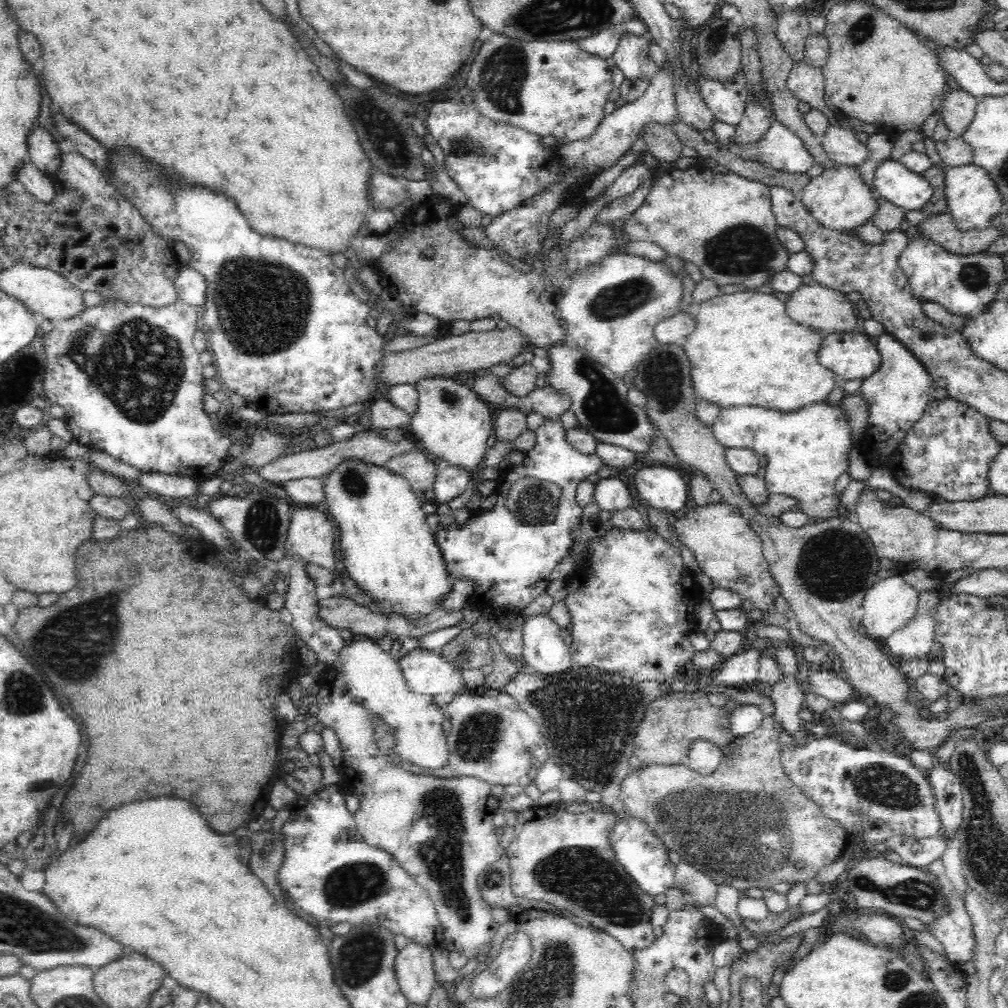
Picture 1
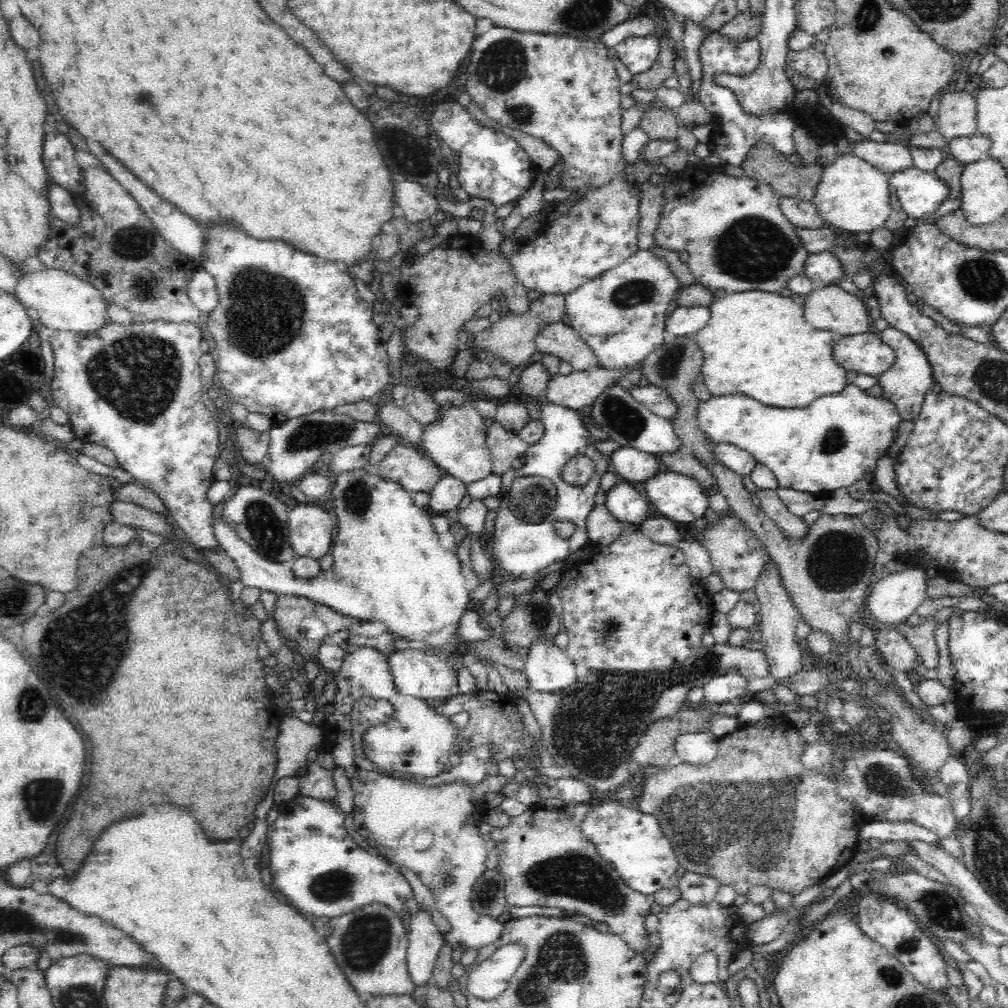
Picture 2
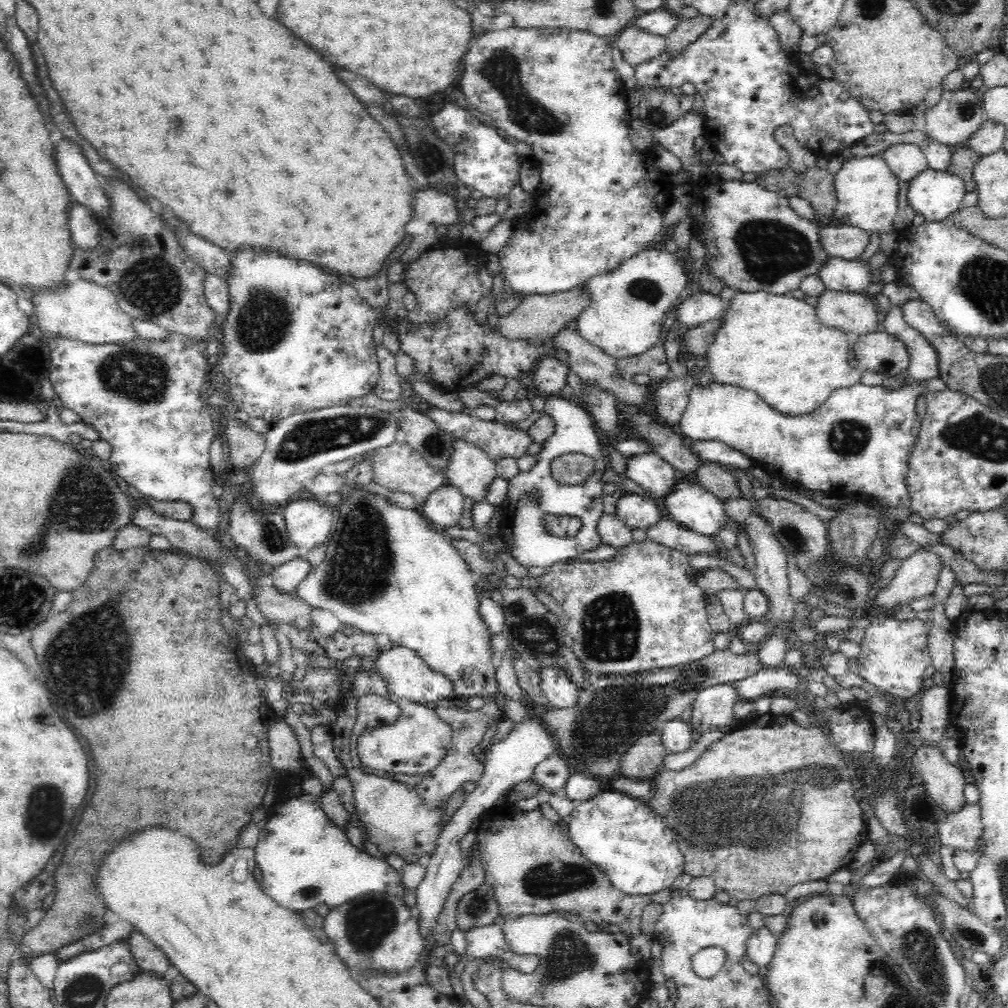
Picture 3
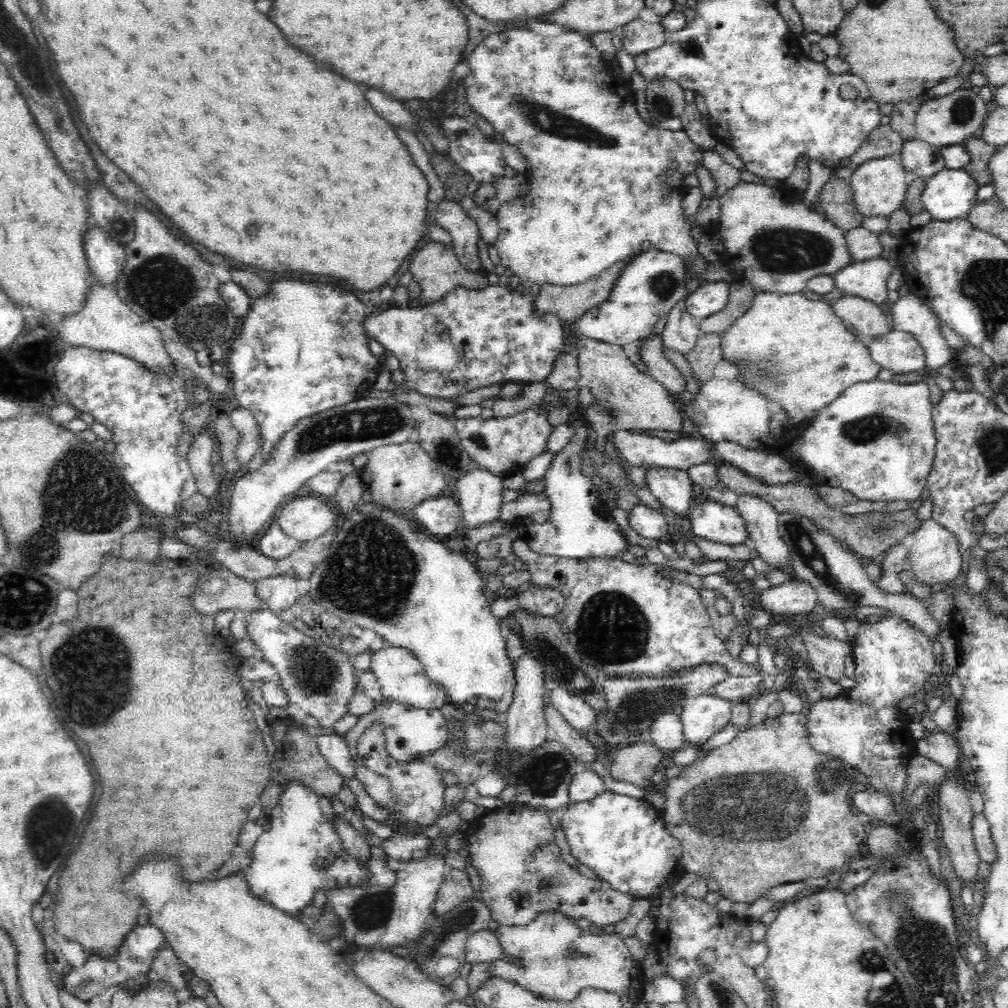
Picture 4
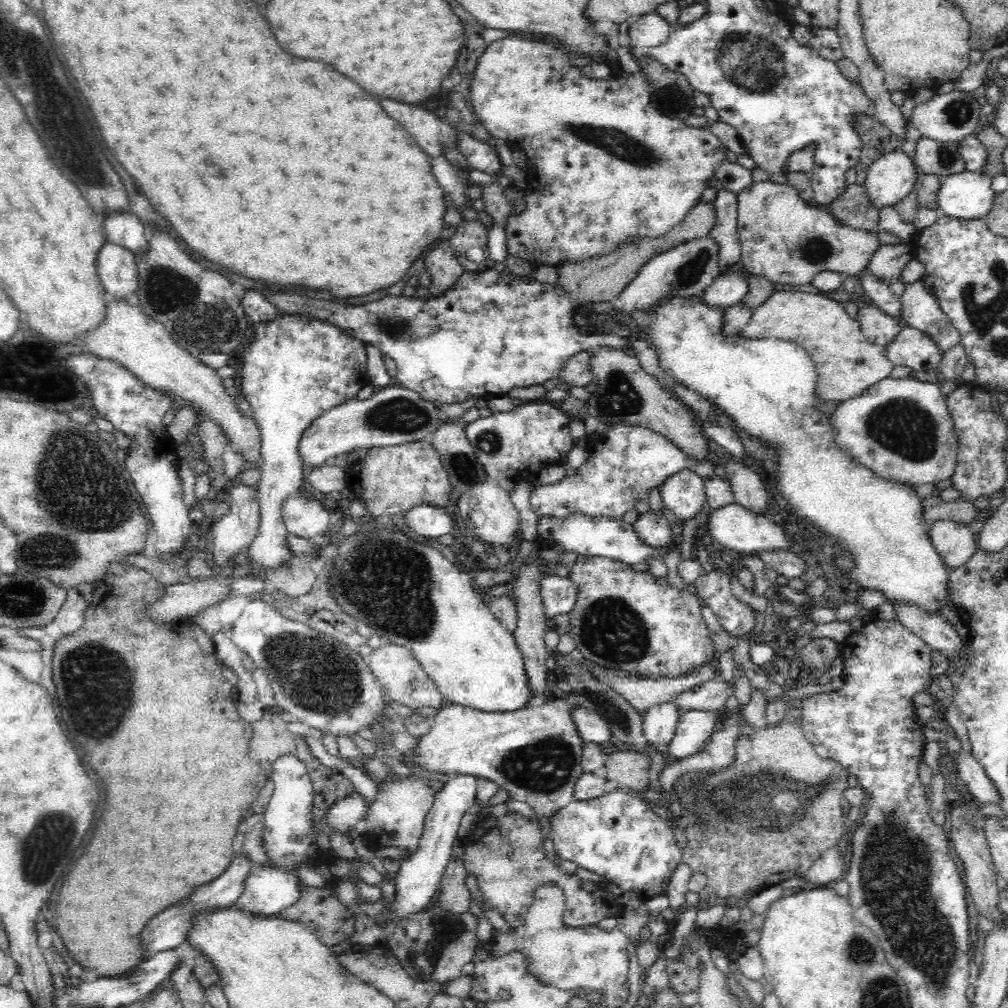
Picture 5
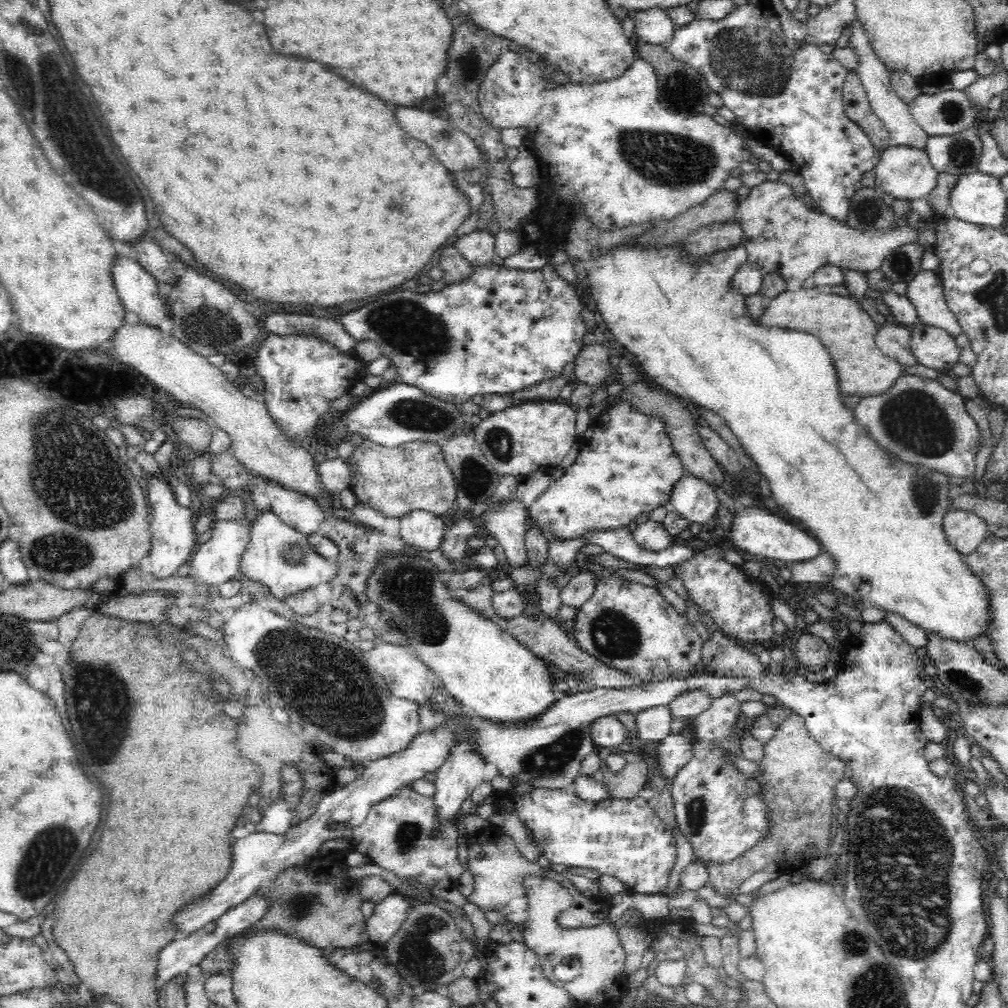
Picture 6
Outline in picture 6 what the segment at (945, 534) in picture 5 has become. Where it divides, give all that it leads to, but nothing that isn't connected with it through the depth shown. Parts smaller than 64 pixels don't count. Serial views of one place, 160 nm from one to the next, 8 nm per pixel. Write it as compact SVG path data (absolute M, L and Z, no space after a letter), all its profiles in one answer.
M951 509L942 523L946 539L964 556L985 542L992 529L984 518L968 510Z

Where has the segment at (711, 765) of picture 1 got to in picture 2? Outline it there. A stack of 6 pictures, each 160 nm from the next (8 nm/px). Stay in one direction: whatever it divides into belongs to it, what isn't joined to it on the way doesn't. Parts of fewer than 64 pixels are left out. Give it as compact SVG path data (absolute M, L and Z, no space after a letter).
M706 732L680 733L676 735L673 745L675 754L687 763L710 762L717 753L718 738Z

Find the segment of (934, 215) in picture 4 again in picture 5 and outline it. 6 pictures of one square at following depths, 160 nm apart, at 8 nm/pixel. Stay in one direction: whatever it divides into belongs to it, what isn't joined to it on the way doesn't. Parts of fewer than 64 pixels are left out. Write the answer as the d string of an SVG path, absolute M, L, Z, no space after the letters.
M965 171L943 180L938 192L941 214L970 221L985 218L994 204L991 178L982 173Z

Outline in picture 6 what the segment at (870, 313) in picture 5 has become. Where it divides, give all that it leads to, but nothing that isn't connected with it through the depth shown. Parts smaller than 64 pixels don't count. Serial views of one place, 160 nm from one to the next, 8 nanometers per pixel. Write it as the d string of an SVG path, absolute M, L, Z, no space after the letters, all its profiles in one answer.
M890 320L883 325L878 325L878 334L876 334L876 345L884 355L892 360L899 362L903 368L918 366L920 361L910 349L909 327L892 323Z

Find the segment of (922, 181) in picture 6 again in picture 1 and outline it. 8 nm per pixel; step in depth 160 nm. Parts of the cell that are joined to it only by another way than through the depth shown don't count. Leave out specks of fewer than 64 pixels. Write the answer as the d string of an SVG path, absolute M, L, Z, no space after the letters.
M836 165L811 178L800 194L808 212L822 225L837 231L851 231L864 226L878 212L877 190L870 188L856 166Z

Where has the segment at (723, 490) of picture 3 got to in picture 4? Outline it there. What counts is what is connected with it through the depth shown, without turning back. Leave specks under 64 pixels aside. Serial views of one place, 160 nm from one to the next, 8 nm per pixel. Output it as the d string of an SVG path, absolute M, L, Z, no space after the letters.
M724 464L717 467L717 469L722 483L732 489L732 491L738 494L750 492L764 498L769 504L772 504L778 515L787 512L792 515L806 517L812 525L827 532L830 536L834 536L848 551L851 550L851 552L860 555L867 561L880 560L883 553L902 542L902 538L913 534L922 526L918 504L910 506L907 510L894 513L842 514L839 510L831 510L826 506L824 500L814 491L814 488L810 485L805 485L803 482L790 481L779 485L767 485L733 465Z

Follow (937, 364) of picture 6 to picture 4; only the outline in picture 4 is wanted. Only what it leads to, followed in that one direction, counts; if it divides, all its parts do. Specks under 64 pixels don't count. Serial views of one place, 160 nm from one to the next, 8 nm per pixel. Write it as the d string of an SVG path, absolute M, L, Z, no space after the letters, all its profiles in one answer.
M892 329L888 334L872 339L869 344L872 359L894 375L917 372L927 368L926 351L908 331Z

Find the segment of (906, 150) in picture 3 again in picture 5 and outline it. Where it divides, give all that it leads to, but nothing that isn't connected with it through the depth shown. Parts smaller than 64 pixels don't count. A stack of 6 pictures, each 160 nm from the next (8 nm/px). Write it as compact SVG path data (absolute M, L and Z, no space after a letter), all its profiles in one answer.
M921 137L915 146L914 161L925 175L936 174L942 180L967 171L959 141L942 142Z

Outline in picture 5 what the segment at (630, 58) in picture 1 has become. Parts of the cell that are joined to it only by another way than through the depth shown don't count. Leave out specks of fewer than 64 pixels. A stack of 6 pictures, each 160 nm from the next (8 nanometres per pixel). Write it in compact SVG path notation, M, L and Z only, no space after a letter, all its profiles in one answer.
M657 12L643 14L630 22L629 46L632 51L660 46L668 40L672 27Z

